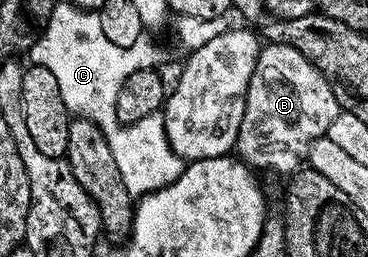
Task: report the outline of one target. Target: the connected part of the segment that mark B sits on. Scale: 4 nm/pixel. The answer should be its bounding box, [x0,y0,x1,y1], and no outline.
[236,42,341,172]

